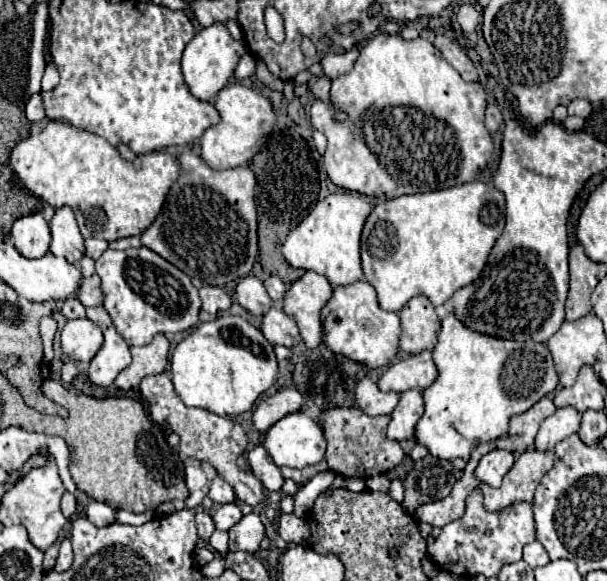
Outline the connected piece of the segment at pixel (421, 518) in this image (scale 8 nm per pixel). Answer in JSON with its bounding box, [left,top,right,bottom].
[414,446,482,528]

